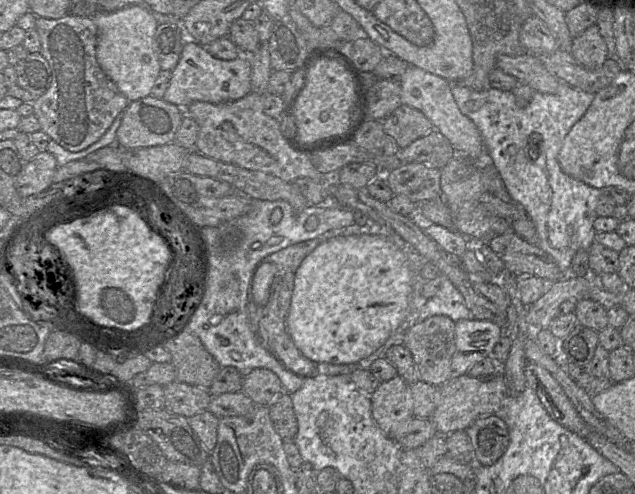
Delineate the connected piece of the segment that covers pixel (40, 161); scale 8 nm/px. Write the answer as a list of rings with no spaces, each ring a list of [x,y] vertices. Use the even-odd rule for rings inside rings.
[[[48,151],[39,152],[33,159],[26,162],[16,189],[21,197],[40,193],[53,183],[53,175],[57,169],[55,157]]]

